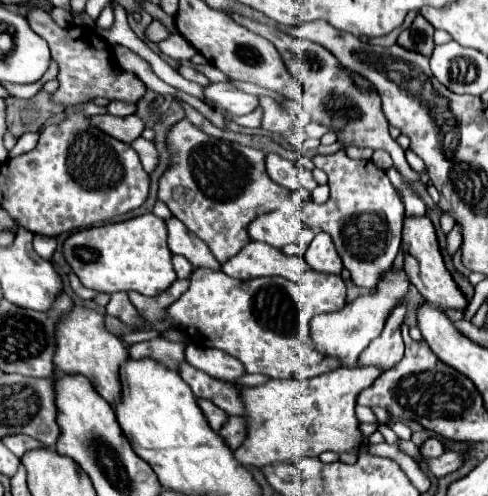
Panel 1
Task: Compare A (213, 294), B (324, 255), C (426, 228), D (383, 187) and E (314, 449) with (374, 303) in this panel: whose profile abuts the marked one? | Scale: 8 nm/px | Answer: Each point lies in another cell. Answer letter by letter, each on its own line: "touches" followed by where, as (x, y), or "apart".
A: touches (312, 341)
B: apart
C: touches (407, 274)
D: touches (377, 279)
E: touches (348, 367)

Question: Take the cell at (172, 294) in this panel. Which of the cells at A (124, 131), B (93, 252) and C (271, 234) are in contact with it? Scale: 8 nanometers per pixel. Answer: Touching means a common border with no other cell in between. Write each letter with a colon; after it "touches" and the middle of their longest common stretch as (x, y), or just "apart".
A: apart
B: touches (152, 295)
C: apart

